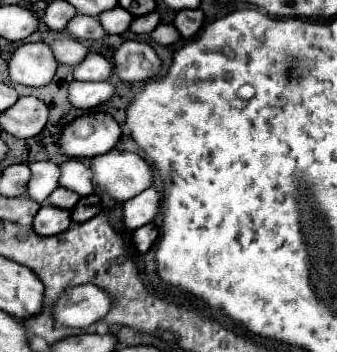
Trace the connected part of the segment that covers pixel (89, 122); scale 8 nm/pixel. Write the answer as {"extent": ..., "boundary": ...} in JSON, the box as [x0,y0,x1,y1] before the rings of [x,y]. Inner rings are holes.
{"extent":[59,112,121,158],"boundary":[[[105,112],[85,114],[65,126],[59,144],[71,158],[93,158],[109,152],[121,138],[121,126]]]}

